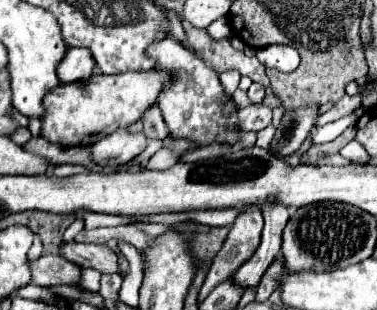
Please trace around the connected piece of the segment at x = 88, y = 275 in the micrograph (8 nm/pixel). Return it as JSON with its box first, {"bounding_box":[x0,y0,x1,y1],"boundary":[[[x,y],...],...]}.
{"bounding_box":[81,268,101,292],"boundary":[[[82,268],[81,286],[89,291],[98,292],[101,273],[92,268]]]}

